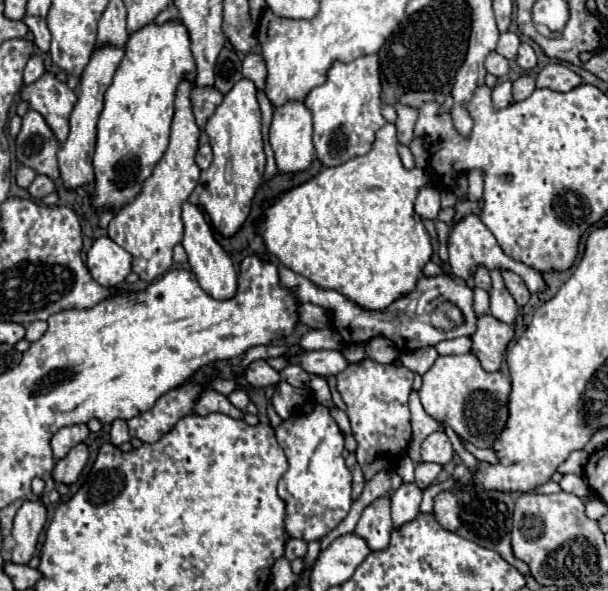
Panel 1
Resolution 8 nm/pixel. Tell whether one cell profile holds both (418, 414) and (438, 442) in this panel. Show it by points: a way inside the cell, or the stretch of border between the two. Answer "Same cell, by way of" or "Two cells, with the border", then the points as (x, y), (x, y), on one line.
Two cells, with the border (421, 462), (421, 446), (424, 442), (424, 439), (426, 439), (428, 435), (431, 435), (436, 431), (444, 432)

